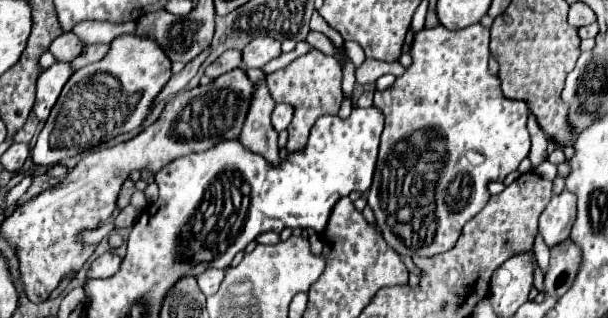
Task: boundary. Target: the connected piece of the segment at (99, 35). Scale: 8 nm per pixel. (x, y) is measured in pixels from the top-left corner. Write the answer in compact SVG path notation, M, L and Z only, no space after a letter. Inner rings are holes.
M83 21L75 25L73 33L83 41L83 45L97 45L97 43L111 43L115 37L123 33L133 33L135 31L135 21L123 23L123 25L113 25L113 23L99 23L99 21Z

